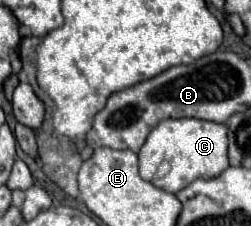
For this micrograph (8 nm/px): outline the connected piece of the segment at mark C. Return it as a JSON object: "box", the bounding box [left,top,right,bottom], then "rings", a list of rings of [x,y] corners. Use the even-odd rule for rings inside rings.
{"box":[138,119,228,193],"rings":[[[166,119],[158,123],[146,143],[142,145],[138,159],[140,159],[140,177],[150,181],[152,185],[168,191],[178,193],[194,179],[212,179],[218,177],[224,169],[228,169],[228,139],[226,139],[226,125],[202,121],[202,119]],[[162,161],[170,163],[170,171],[162,179],[154,179],[154,173]]]}

